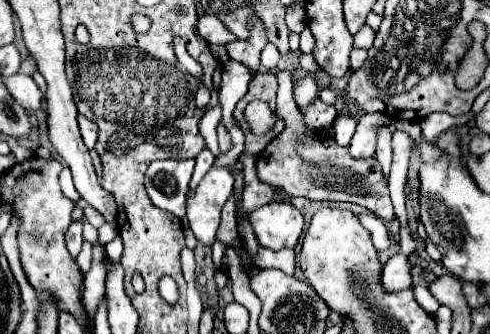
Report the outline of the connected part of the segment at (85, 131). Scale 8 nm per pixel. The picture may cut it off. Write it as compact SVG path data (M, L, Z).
M79 113L79 117L77 117L77 121L79 121L79 129L81 129L81 137L83 137L85 145L87 145L89 149L93 149L93 145L95 145L95 141L97 141L97 125L95 125L93 121L89 121L87 117L83 117L81 113Z

